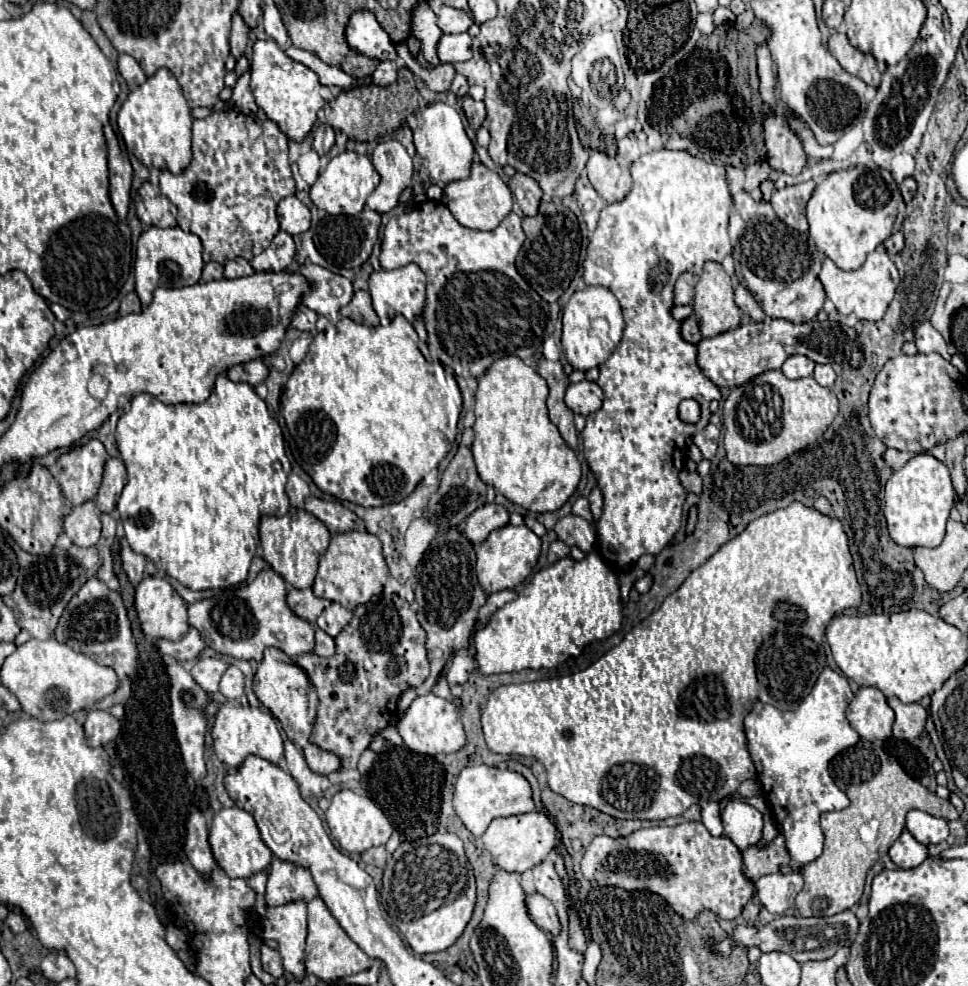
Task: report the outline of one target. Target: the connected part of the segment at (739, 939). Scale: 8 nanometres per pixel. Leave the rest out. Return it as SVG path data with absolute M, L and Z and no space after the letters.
M845 910L839 912L835 916L829 918L795 918L795 916L781 916L777 920L773 920L767 926L761 926L759 930L755 930L755 926L737 926L735 934L729 936L727 940L719 942L715 946L717 952L721 952L723 956L731 954L733 946L759 946L761 952L785 952L789 956L793 956L799 964L809 962L809 960L825 960L831 958L839 948L843 946L851 946L855 940L855 934L859 930L859 920L855 916L853 910Z

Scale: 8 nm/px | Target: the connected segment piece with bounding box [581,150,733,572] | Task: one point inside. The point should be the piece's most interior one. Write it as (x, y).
(675, 218)

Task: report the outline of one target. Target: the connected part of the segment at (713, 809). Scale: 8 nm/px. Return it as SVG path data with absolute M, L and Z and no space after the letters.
M705 802L705 804L701 804L701 822L705 824L705 828L713 836L721 836L723 834L723 824L721 824L721 818L719 818L719 806L717 806L717 802Z

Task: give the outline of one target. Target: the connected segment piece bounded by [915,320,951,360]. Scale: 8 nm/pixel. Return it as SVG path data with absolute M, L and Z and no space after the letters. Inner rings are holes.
M923 320L923 322L917 326L917 330L915 330L915 344L917 344L919 352L923 352L923 354L937 352L937 354L941 354L945 360L951 360L951 354L949 354L947 344L943 342L943 336L931 326L929 320Z

